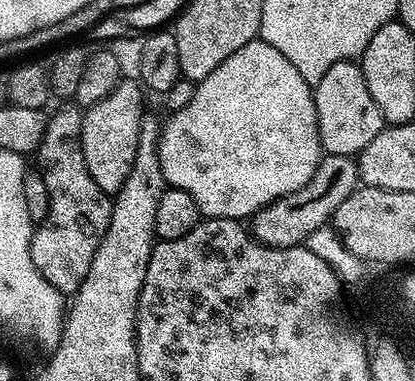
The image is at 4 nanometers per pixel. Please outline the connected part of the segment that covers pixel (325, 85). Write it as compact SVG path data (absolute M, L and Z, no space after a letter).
M357 60L334 63L324 71L324 79L312 88L323 154L357 158L358 153L364 151L364 147L368 147L384 128L380 107L376 107L368 92L368 83L364 83L361 64Z

